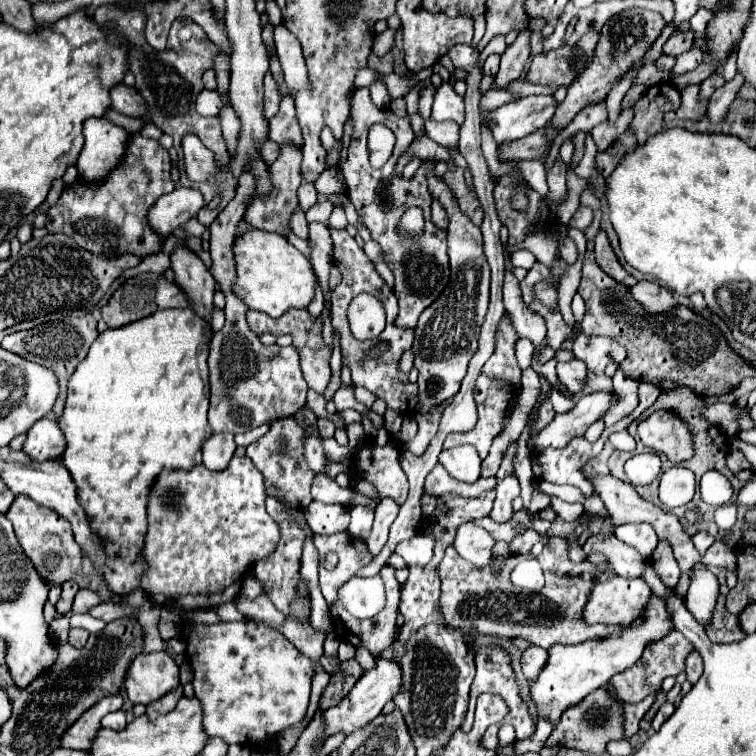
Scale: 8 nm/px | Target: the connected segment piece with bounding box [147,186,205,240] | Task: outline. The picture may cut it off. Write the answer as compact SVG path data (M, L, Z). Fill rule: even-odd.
M175 188L173 192L161 196L147 212L147 224L165 240L173 234L177 226L193 218L205 206L199 190Z

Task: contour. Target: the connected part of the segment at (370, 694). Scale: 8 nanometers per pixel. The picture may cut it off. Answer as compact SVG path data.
M377 658L375 666L365 672L361 676L361 680L353 686L353 690L345 696L345 700L341 700L337 706L325 710L325 724L327 724L327 736L335 734L335 732L345 732L351 734L359 728L363 728L365 724L369 724L373 718L377 718L383 710L383 706L393 700L397 696L397 692L401 690L401 666L397 666L397 660L385 660L385 658Z

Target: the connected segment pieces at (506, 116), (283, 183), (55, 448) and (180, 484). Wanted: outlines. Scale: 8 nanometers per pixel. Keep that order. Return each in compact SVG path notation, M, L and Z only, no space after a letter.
M527 96L497 108L487 126L491 128L497 144L513 142L547 126L555 110L555 96Z
M281 144L279 146L279 158L271 164L271 178L273 178L273 192L269 196L261 196L259 200L255 200L243 220L249 222L251 226L259 228L259 230L267 230L267 232L279 232L283 234L285 230L289 230L289 218L297 206L297 188L301 182L301 148L297 148L295 144Z
M49 418L37 420L33 428L27 432L23 450L35 462L45 462L45 460L53 460L61 456L65 452L65 436L57 420L49 420Z
M233 456L229 466L219 472L209 470L203 464L189 470L161 472L149 492L149 526L141 552L147 564L141 576L141 590L149 600L159 606L175 606L183 610L205 610L233 602L241 590L245 574L257 560L273 552L279 542L279 524L265 512L265 498L265 480L261 480L261 472L253 468L253 462L247 456Z

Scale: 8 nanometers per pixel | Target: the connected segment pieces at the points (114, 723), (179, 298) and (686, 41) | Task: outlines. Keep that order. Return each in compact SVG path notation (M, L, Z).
M121 710L111 712L111 714L107 714L107 716L101 720L101 724L103 724L105 728L111 728L111 730L123 730L123 728L125 728L125 714L123 714Z
M147 272L147 274L139 274L137 278L133 276L129 280L125 280L113 292L109 302L101 308L101 316L103 316L103 320L107 322L109 328L121 328L121 326L125 326L129 322L135 322L135 320L141 320L145 316L151 316L157 310L163 310L163 308L185 308L185 306L187 306L187 296L181 292L181 288L177 284L167 282L161 274Z
M689 28L689 32L673 32L671 38L667 40L667 44L663 46L663 54L679 56L679 54L691 50L693 42L695 42L695 32L691 28Z

